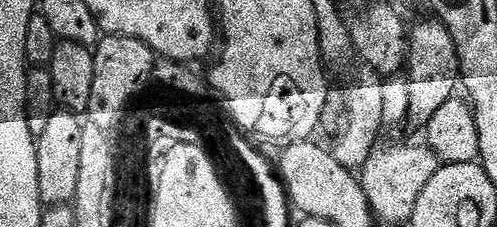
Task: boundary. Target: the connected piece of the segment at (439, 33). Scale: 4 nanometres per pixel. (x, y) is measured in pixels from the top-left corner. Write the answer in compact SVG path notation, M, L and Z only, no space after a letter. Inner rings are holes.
M428 18L408 29L407 73L409 81L405 92L409 95L409 120L419 130L431 122L432 115L437 113L448 99L456 97L459 92L461 63L455 50L455 42L442 20Z

